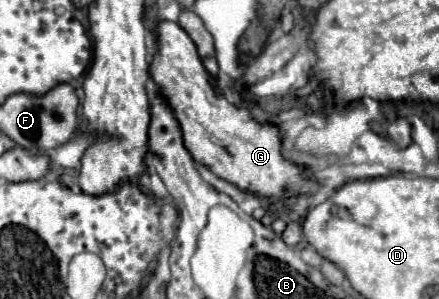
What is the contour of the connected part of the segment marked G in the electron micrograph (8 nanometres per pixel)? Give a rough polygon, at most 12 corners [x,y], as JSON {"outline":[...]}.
{"outline":[[179,23],[151,79],[193,161],[273,201],[317,187],[279,129],[231,105]]}

